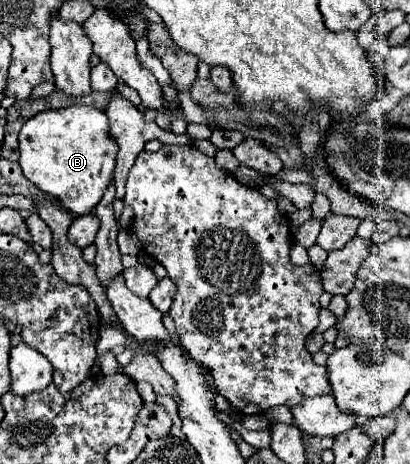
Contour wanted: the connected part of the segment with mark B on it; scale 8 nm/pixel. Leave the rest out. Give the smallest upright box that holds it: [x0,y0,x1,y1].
[19,105,117,215]

